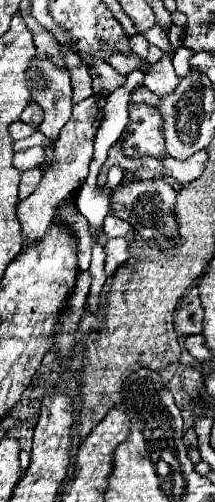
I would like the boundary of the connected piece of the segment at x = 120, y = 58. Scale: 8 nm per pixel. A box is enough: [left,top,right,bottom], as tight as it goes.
[108,53,138,73]

